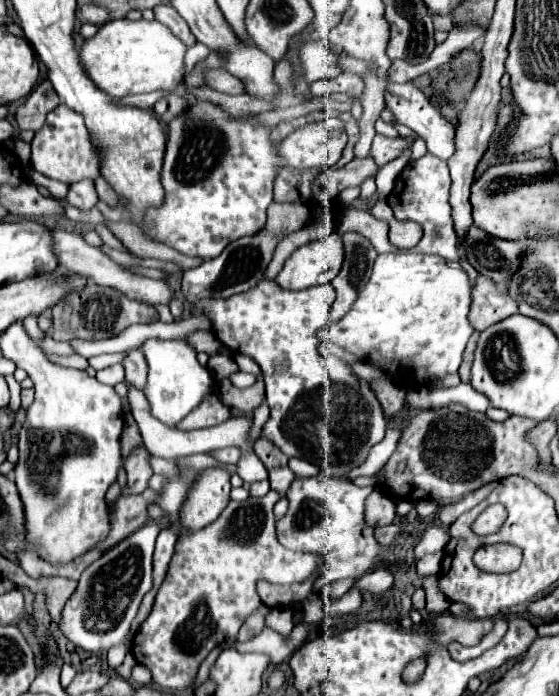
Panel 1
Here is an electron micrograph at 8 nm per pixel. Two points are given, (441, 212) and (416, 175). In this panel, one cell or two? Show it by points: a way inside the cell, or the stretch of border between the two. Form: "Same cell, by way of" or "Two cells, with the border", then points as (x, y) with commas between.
Same cell, by way of (428, 196)

